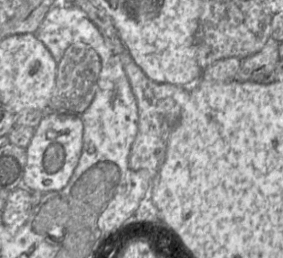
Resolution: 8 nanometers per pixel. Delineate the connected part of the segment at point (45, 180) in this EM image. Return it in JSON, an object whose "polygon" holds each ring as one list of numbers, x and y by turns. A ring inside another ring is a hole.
{"polygon":[[46,112,26,148,27,161,23,186,30,191,51,192,63,189,69,182,82,153,83,122,81,116,67,112]]}

